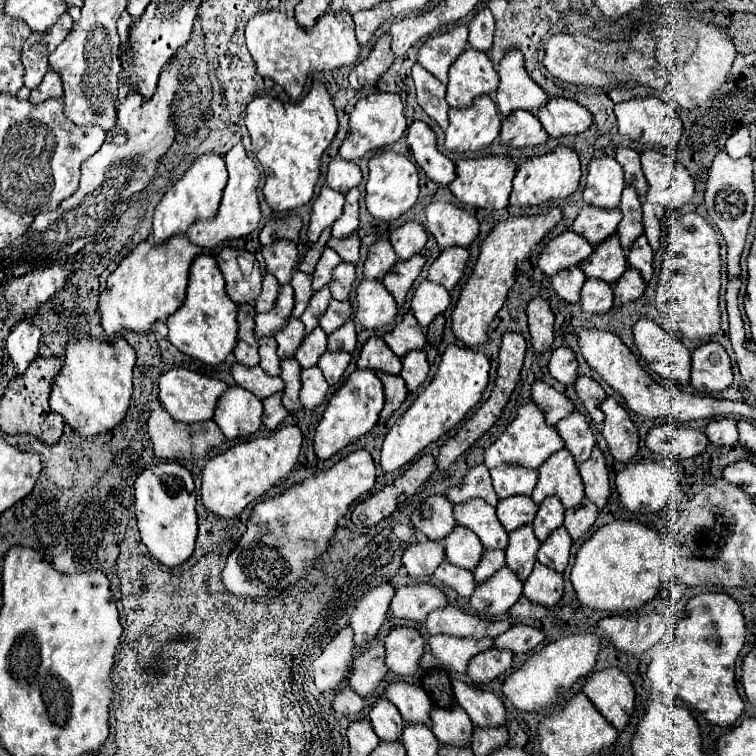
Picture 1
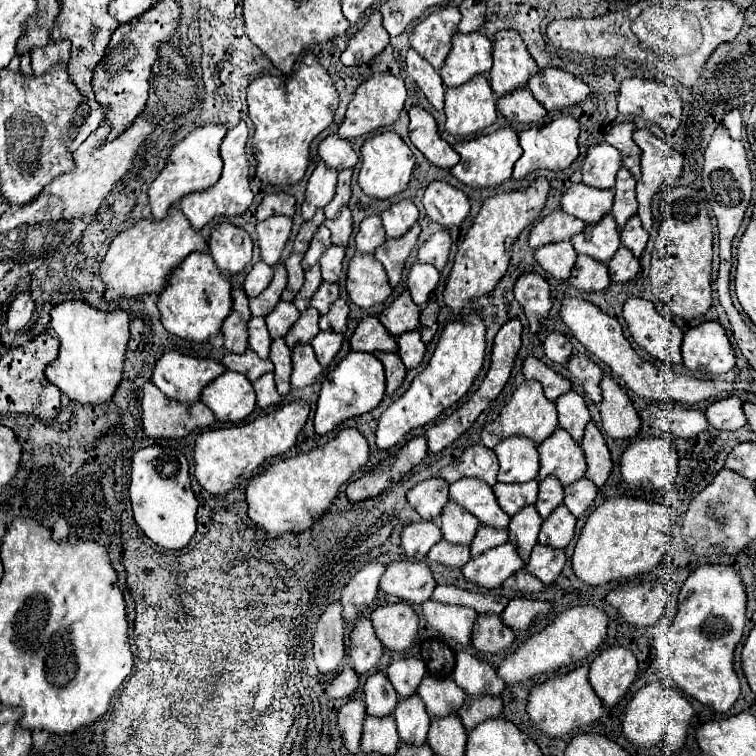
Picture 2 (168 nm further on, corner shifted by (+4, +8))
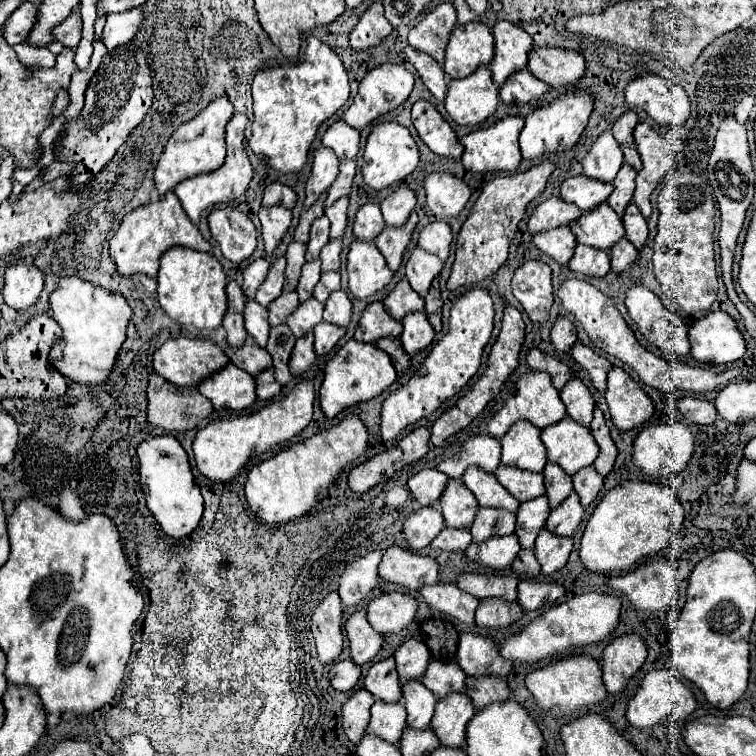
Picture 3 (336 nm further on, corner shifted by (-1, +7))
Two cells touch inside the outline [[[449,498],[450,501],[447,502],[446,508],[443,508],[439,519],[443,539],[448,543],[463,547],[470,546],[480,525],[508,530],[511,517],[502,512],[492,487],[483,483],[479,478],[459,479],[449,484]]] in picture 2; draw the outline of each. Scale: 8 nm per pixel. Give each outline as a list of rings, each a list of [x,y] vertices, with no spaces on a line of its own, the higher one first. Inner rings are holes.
[[[479,478],[459,479],[449,484],[449,498],[471,512],[480,525],[508,530],[511,517],[502,512],[492,487]]]
[[[453,501],[447,502],[439,519],[443,539],[450,544],[468,547],[477,535],[479,520]]]

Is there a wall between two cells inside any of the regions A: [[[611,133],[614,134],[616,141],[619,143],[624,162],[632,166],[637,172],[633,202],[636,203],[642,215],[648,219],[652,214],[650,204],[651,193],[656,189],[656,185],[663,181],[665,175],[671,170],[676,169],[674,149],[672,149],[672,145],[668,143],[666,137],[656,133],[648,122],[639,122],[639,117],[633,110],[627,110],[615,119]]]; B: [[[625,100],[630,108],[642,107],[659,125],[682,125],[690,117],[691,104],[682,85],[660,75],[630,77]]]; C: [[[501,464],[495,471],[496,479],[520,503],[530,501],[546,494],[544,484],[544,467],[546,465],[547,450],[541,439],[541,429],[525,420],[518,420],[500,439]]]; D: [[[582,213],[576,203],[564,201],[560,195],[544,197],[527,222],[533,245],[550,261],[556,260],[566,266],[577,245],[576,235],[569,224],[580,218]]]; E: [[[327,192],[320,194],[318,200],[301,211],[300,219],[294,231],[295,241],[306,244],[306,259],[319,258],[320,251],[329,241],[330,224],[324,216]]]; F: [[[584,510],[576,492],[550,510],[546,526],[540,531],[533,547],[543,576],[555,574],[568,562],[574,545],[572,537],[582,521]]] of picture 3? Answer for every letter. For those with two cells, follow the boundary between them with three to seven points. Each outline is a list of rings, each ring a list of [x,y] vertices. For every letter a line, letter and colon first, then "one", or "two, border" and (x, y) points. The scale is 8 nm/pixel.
A: two, border (638, 121), (632, 131), (634, 146), (641, 161), (641, 168), (638, 172)
B: one
C: two, border (501, 464), (509, 464), (534, 472), (542, 472)
D: two, border (568, 226), (562, 224), (555, 228), (540, 230), (532, 236)
E: two, border (323, 216), (318, 216), (310, 224), (307, 244)
F: two, border (545, 527), (556, 534), (571, 537)

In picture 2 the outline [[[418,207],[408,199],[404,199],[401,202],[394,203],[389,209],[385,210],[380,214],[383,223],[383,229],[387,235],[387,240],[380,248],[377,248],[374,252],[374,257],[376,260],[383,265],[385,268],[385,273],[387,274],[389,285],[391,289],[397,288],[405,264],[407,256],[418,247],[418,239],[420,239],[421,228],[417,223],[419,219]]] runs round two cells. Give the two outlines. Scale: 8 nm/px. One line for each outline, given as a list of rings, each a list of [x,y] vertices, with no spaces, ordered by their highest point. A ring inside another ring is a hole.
[[[408,199],[396,202],[382,212],[380,217],[387,239],[399,239],[406,235],[409,229],[418,222],[419,213],[418,207]]]
[[[415,223],[409,229],[409,232],[399,239],[387,239],[385,244],[374,252],[375,259],[385,268],[391,289],[397,288],[401,280],[401,272],[403,272],[405,260],[408,258],[407,256],[418,247],[417,242],[421,238],[421,228],[419,226],[418,223]]]

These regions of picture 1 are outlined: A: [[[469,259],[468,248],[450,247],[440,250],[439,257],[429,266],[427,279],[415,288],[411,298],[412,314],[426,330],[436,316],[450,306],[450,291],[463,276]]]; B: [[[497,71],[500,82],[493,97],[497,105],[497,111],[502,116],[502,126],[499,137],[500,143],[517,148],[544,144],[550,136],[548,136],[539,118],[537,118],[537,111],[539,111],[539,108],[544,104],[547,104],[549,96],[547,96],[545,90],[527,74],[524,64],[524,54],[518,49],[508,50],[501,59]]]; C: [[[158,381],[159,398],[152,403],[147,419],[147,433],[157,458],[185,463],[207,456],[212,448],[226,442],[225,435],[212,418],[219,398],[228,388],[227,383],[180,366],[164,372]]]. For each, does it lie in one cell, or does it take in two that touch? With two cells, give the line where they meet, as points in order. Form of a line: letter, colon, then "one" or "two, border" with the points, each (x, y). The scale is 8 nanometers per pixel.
A: two, border (426, 280), (438, 282), (449, 291)
B: two, border (536, 115), (526, 109), (515, 109), (502, 117)
C: two, border (158, 399), (164, 409), (179, 421), (190, 423), (212, 419)

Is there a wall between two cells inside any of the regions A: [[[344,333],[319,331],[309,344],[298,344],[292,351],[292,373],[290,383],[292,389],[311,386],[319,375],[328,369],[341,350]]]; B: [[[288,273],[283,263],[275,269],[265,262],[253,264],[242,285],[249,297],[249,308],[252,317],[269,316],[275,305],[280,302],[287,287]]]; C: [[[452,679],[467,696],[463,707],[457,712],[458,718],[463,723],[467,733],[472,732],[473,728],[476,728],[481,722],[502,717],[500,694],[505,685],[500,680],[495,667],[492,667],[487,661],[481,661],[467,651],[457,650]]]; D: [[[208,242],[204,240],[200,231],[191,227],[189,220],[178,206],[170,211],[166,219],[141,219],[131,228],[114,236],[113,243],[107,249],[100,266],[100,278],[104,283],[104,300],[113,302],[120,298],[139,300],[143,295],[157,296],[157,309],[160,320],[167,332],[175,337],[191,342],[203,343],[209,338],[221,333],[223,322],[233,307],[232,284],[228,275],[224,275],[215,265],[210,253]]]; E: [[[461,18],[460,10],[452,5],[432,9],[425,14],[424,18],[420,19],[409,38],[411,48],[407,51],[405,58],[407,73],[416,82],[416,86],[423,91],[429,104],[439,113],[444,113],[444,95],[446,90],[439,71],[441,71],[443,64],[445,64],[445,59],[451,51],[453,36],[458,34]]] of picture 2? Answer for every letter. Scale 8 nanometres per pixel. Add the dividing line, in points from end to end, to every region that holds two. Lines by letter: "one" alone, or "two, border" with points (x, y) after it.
A: two, border (311, 343), (310, 346), (318, 363), (324, 368)
B: two, border (274, 269), (268, 284), (256, 297), (250, 299)
C: two, border (467, 696), (477, 697), (485, 694), (499, 696)
D: two, border (207, 252), (202, 250), (193, 251), (171, 273), (167, 278), (164, 288), (156, 295)
E: two, border (410, 49), (414, 49), (422, 55), (438, 72)

